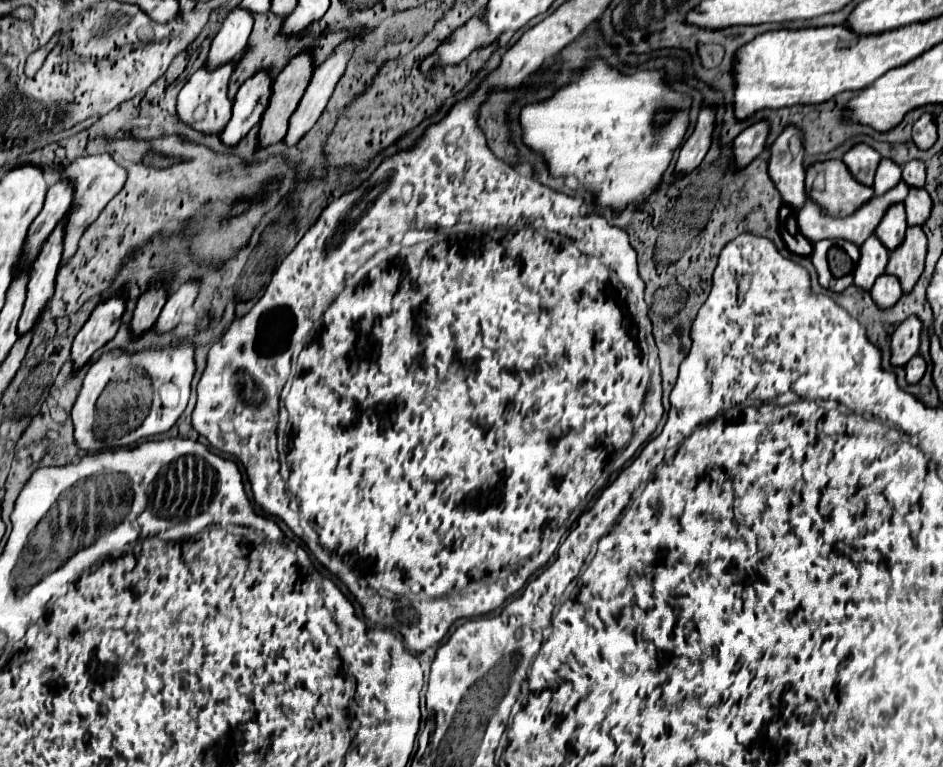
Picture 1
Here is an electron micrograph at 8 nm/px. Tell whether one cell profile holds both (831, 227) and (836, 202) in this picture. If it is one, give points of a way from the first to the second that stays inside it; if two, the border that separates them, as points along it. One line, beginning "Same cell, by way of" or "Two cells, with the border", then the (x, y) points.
Two cells, with the border (805, 193), (808, 193), (811, 199), (829, 217), (849, 217), (850, 214), (853, 214), (857, 209), (861, 209), (875, 195)

